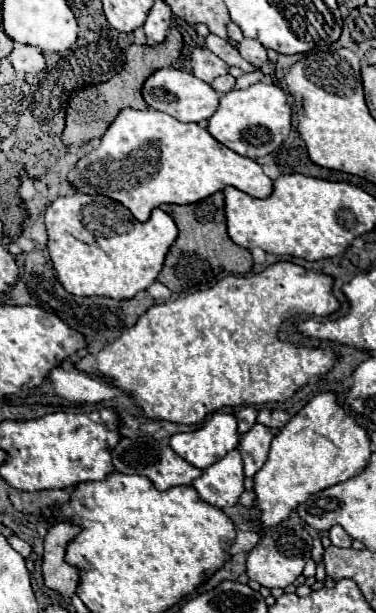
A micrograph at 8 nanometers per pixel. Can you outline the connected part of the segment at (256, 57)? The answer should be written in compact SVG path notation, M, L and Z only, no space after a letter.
M243 38L243 40L239 42L237 50L239 50L239 54L241 54L247 62L251 62L251 64L255 64L255 66L259 66L259 68L267 62L267 52L265 52L265 48L263 48L263 44L261 44L259 40Z

